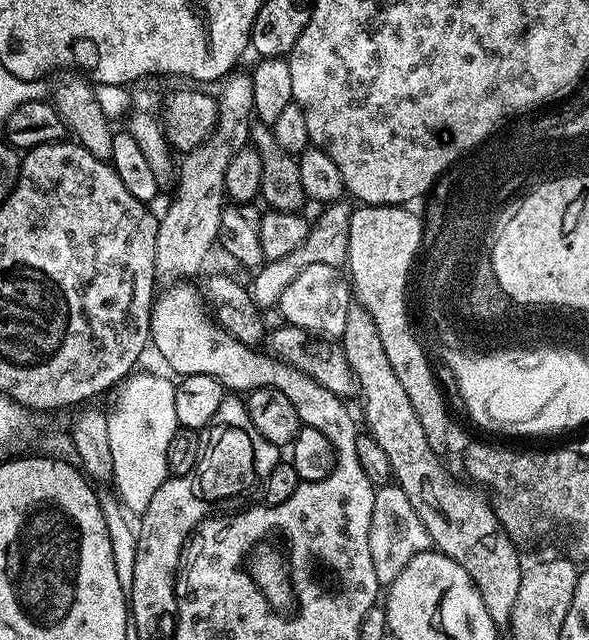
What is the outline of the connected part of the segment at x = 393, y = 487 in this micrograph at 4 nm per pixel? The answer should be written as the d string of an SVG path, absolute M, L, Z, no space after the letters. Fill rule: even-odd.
M395 482L377 487L374 514L370 518L370 558L374 558L374 574L380 585L392 584L412 558L432 547L432 539L426 526L422 526L422 518L414 514L410 498L402 494L400 487Z

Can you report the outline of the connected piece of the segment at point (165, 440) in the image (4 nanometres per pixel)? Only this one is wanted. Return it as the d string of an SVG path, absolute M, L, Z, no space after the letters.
M133 371L120 381L115 393L116 401L108 412L115 495L132 514L144 512L146 506L150 506L150 498L154 498L154 490L158 490L158 486L168 479L166 450L178 427L178 414L174 410L176 384L164 376L140 371Z

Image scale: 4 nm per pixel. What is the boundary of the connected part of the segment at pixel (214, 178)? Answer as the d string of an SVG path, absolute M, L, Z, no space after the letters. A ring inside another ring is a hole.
M233 73L223 83L217 101L219 118L212 136L202 146L183 155L183 162L178 166L174 200L164 216L159 217L158 237L155 239L155 280L159 287L172 287L191 279L219 239L221 214L226 207L226 168L234 154L247 145L251 133L253 82L251 75L238 73Z

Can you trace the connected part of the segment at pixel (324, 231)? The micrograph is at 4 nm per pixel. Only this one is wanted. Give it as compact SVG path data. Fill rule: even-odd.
M334 202L327 205L322 211L324 212L317 218L316 222L314 220L311 223L306 242L298 250L286 254L284 258L267 261L264 267L253 275L255 278L253 284L250 284L250 291L252 300L258 308L267 310L270 306L275 307L279 303L282 291L286 290L286 287L306 265L341 267L347 261L349 205L344 205L344 202Z

